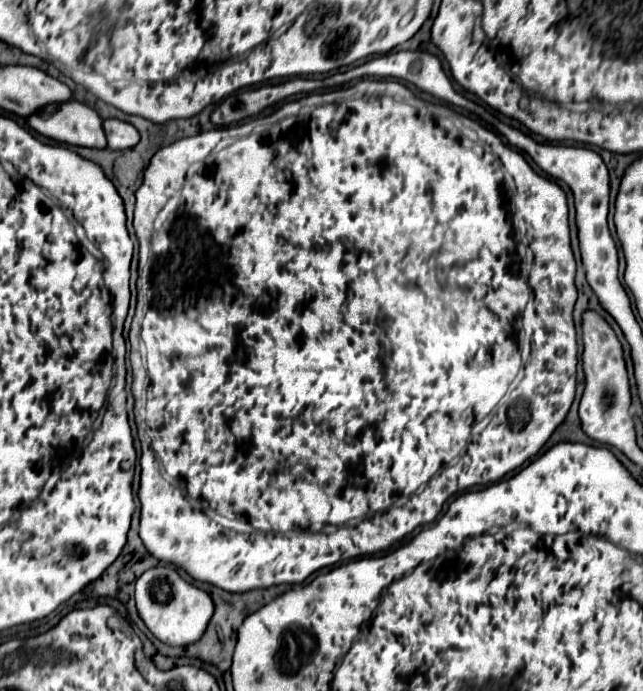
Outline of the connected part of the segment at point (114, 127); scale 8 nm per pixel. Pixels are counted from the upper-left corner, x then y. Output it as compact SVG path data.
M105 119L103 129L109 149L129 149L139 143L139 131L131 123L119 119Z

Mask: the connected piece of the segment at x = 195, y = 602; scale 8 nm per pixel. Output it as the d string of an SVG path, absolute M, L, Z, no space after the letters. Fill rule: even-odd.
M153 567L145 571L135 583L135 603L137 613L147 625L147 629L163 643L171 647L185 647L195 643L207 629L207 623L213 615L211 597L189 585L181 575L171 567Z

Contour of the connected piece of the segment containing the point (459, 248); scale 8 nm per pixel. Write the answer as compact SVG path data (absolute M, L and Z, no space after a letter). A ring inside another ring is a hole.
M363 78L351 87L311 93L299 100L288 100L286 102L288 103L280 107L278 112L275 111L270 116L261 115L253 118L254 120L244 122L245 124L235 124L223 129L201 132L192 137L179 139L173 145L159 149L153 155L149 167L145 169L143 183L135 193L133 227L139 242L141 261L147 261L153 234L161 228L171 226L177 216L177 223L173 223L173 231L167 231L169 233L169 251L163 253L163 255L157 255L153 265L149 267L149 271L151 271L149 273L149 285L155 289L155 295L153 295L151 307L149 307L145 319L143 319L143 331L141 331L141 337L147 345L147 353L145 353L143 359L137 357L137 361L141 361L141 363L135 363L135 357L131 357L131 363L139 365L139 367L135 367L137 371L133 371L133 377L135 377L133 379L135 421L137 421L137 427L139 427L141 433L149 431L149 435L141 435L141 437L145 437L143 439L145 449L143 449L143 455L141 455L143 473L141 473L141 489L139 489L139 501L141 501L139 535L145 543L147 551L153 557L157 557L159 561L167 561L167 563L173 563L173 565L185 569L197 581L205 581L205 583L211 583L219 589L235 591L235 593L243 593L243 591L259 589L259 587L263 589L263 587L279 585L279 583L303 583L309 575L313 575L315 571L319 571L323 567L333 567L333 565L339 565L343 561L351 561L355 557L385 551L393 543L407 537L413 529L433 523L437 519L439 511L443 509L443 503L451 495L465 491L469 487L475 487L475 485L495 483L501 477L505 477L509 471L523 467L525 461L535 457L539 453L539 449L545 445L545 441L551 437L551 433L563 423L563 419L565 419L565 415L567 415L567 411L569 411L569 407L575 399L577 385L576 371L579 347L575 321L573 321L573 307L575 307L575 301L577 301L577 287L573 285L575 283L575 259L573 259L573 251L571 251L571 243L569 243L567 199L565 199L565 191L557 183L543 179L541 175L531 171L531 167L523 159L523 155L517 153L515 149L503 145L499 134L492 129L458 113L446 104L438 102L437 105L437 103L432 102L429 106L428 101L421 100L408 87L405 87L400 81L397 82L397 80L381 81ZM449 231L455 233L455 255L453 255L451 249L445 249ZM522 274L526 275L529 287L533 290L537 315L521 315L523 309L525 309L525 303L527 303L527 287L523 285ZM491 411L493 411L491 423L475 439L469 441L471 427L477 421L477 417L489 415ZM161 465L165 467L165 473L173 481L171 479L165 481L165 477L161 473ZM397 497L409 497L409 499L407 499L407 503L397 507Z

